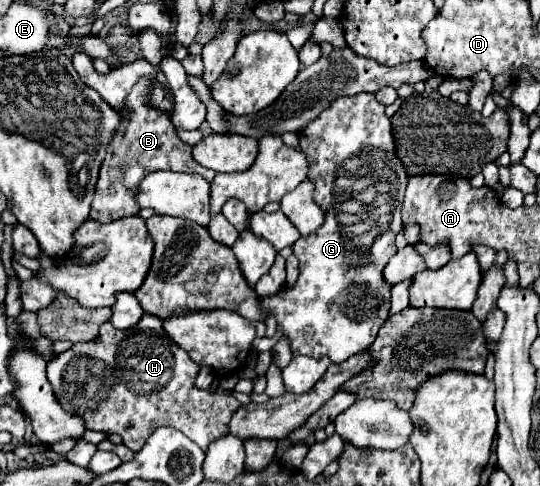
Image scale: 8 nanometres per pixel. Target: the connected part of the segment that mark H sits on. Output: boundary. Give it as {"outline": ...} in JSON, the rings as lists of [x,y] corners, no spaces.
{"outline":[[[146,314],[136,326],[128,330],[118,330],[110,322],[100,328],[100,336],[92,342],[74,344],[70,350],[58,354],[52,362],[48,362],[46,378],[54,388],[58,402],[70,414],[78,414],[86,420],[88,430],[100,430],[110,434],[120,434],[124,444],[138,452],[148,436],[160,426],[178,428],[192,442],[196,442],[202,450],[206,450],[214,440],[228,434],[228,422],[238,410],[240,402],[230,394],[212,394],[208,390],[196,388],[194,380],[200,366],[190,360],[190,356],[164,332],[162,322],[150,314]]]}

